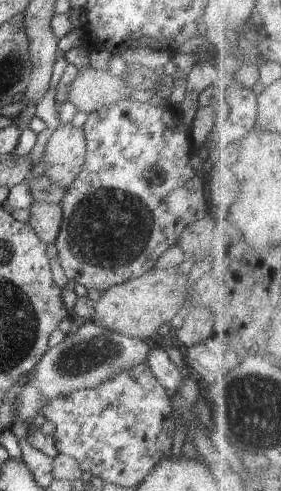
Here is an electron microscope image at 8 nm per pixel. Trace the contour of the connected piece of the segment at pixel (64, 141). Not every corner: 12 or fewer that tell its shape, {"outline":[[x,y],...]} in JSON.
{"outline":[[61,123],[45,146],[40,174],[66,189],[81,174],[83,129]]}

